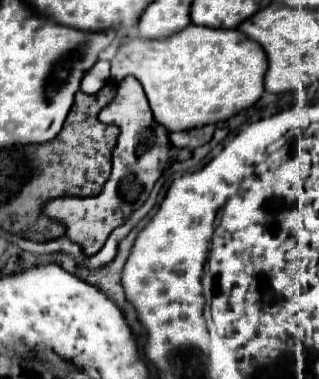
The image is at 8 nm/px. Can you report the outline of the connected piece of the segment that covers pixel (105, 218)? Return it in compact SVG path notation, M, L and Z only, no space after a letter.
M127 76L119 82L115 98L99 112L99 120L105 124L117 124L121 128L117 144L111 152L113 170L105 188L101 190L101 194L93 198L61 196L61 198L53 198L53 202L47 202L45 206L45 214L49 214L49 218L57 218L57 222L65 222L65 236L71 242L79 244L85 256L97 254L103 248L107 236L117 226L121 226L137 208L143 206L155 182L161 178L161 174L169 164L187 160L191 156L191 150L179 150L171 146L167 138L167 130L153 120L143 86L137 84L133 76Z

